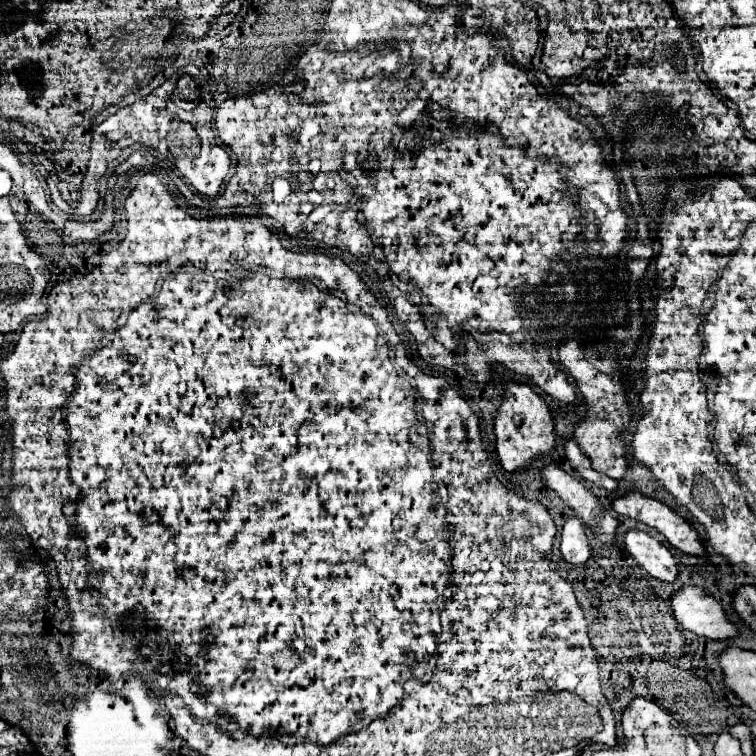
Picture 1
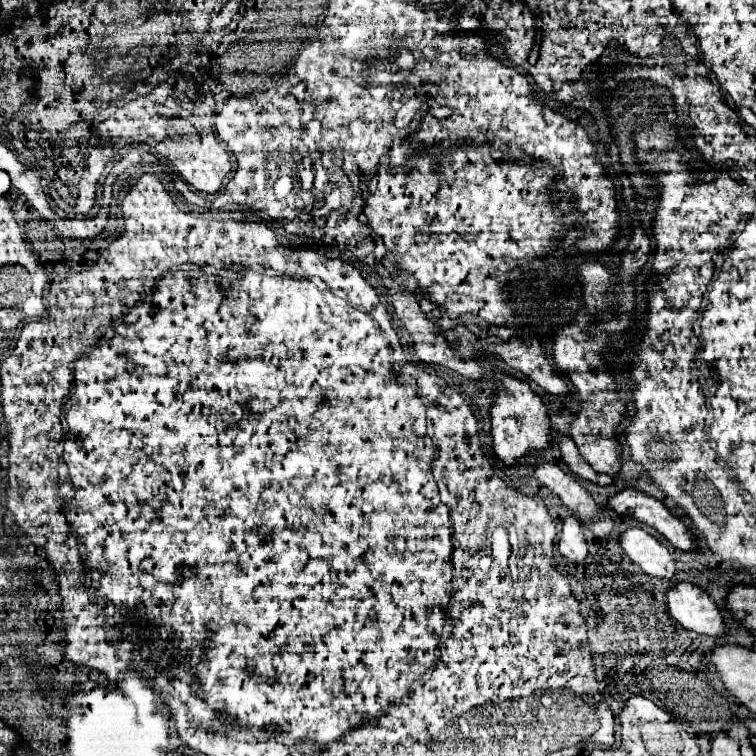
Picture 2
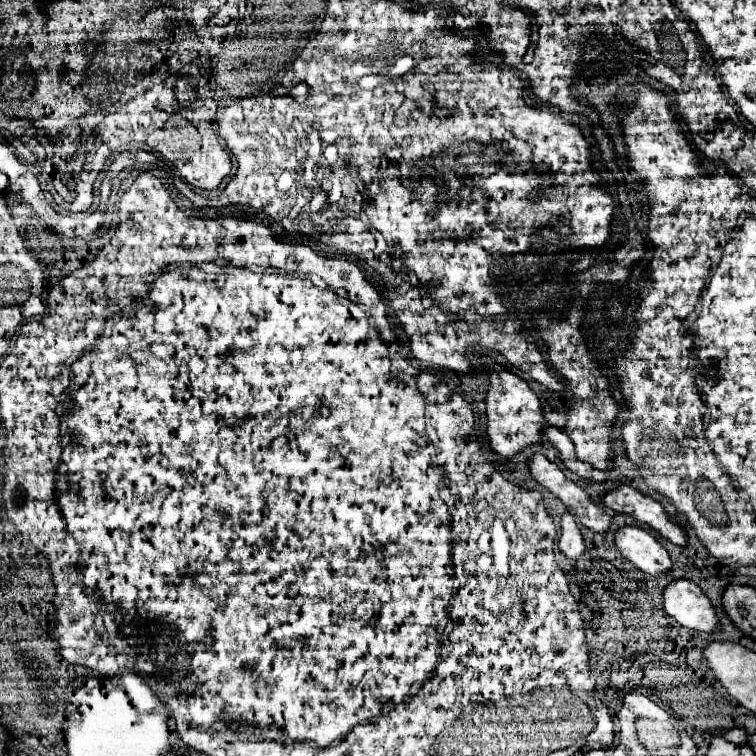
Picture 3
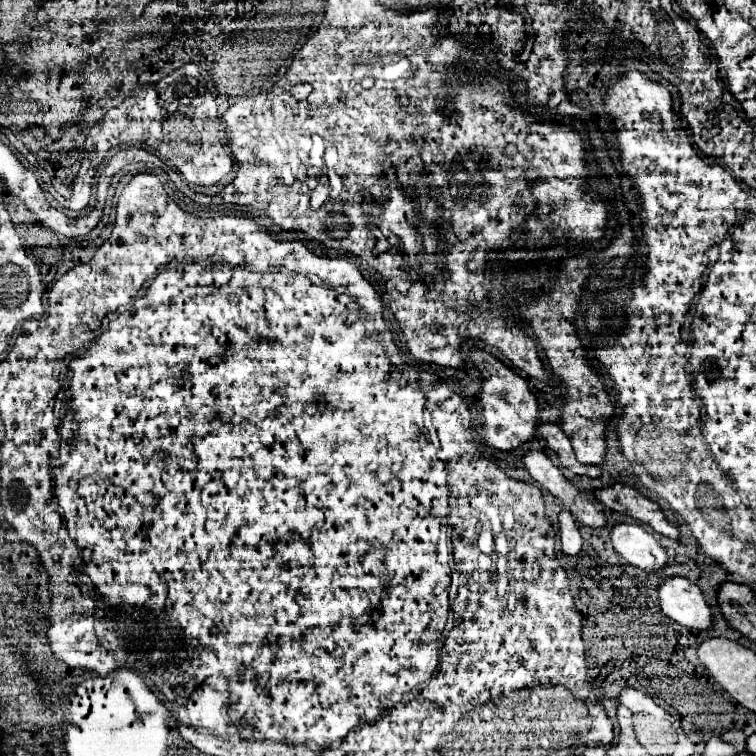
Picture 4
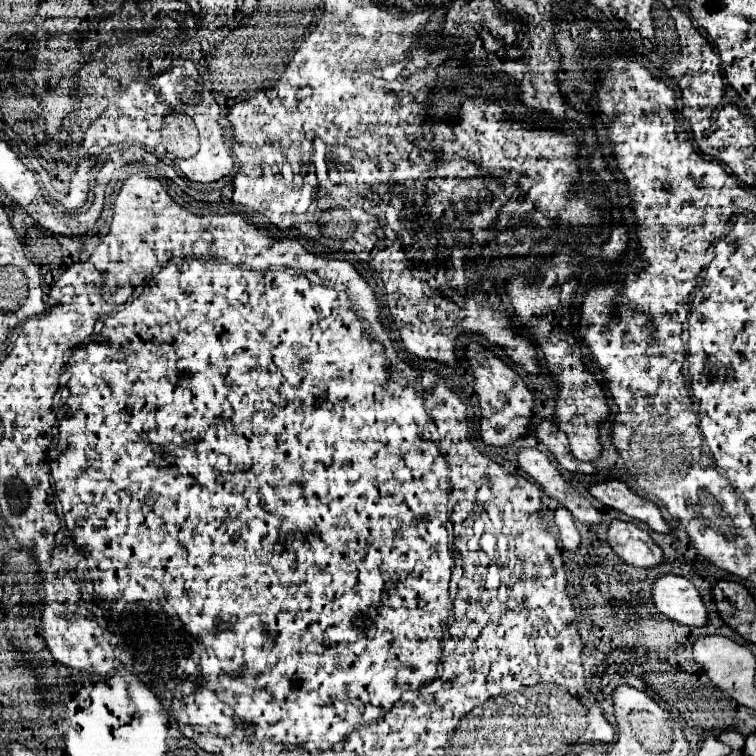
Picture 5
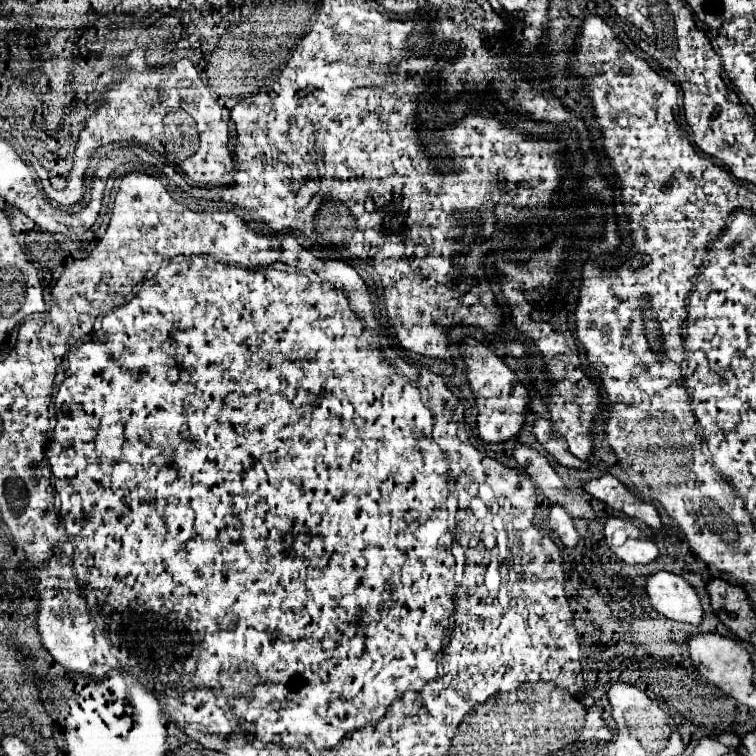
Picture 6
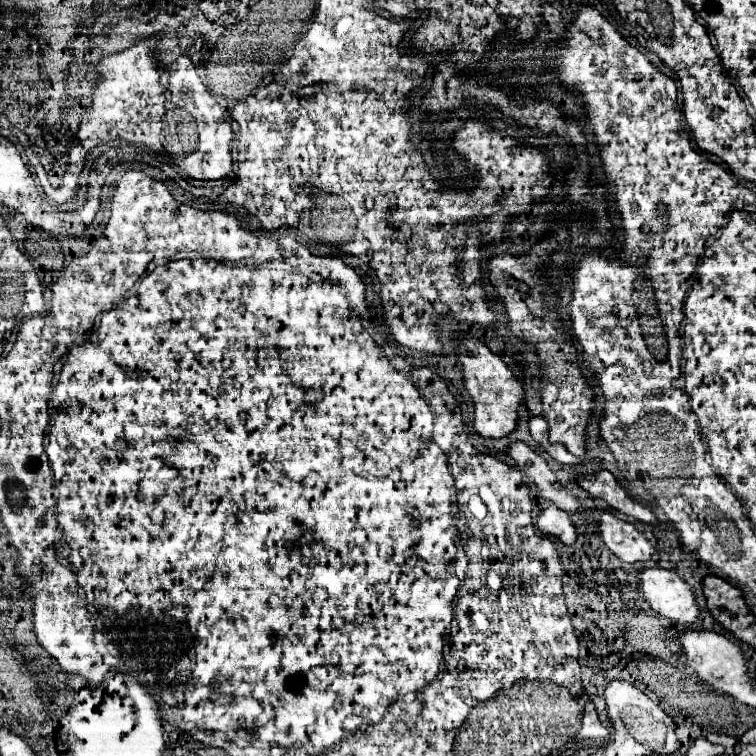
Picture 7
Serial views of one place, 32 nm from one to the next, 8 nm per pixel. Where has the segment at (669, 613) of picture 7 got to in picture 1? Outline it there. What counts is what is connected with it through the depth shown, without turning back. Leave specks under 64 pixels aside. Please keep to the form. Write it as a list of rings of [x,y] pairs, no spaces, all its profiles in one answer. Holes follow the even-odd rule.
[[[680,586],[670,596],[670,608],[674,618],[690,632],[706,638],[730,638],[738,634],[722,610],[722,606],[702,588]]]

